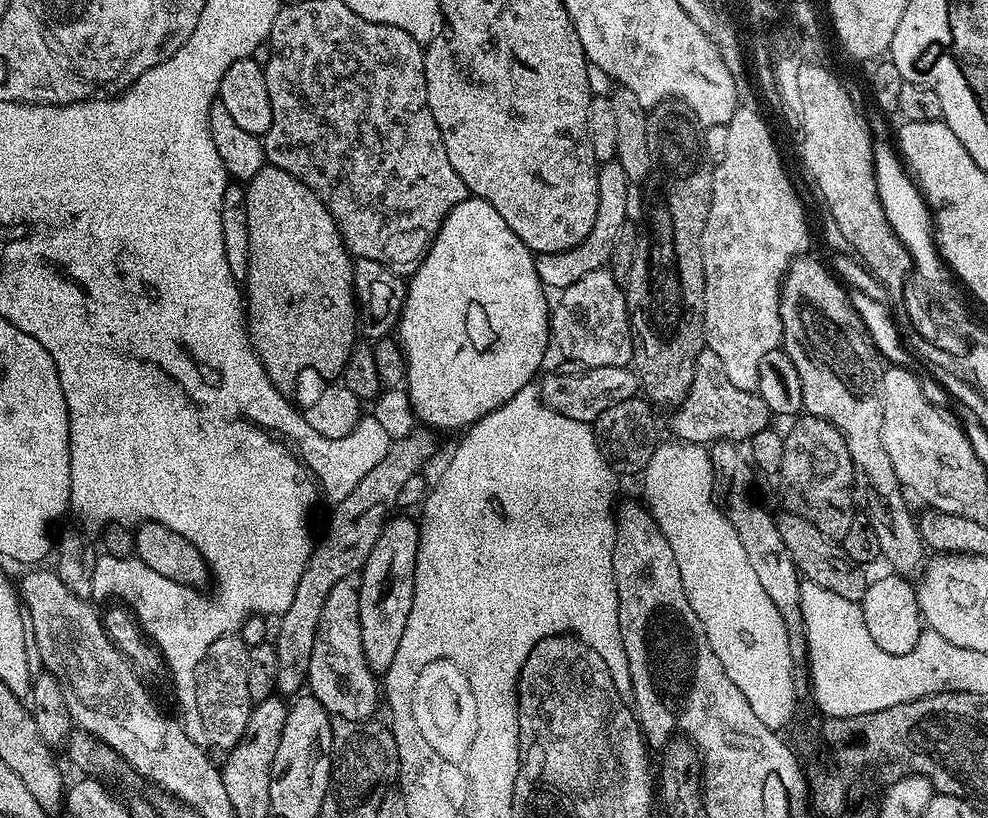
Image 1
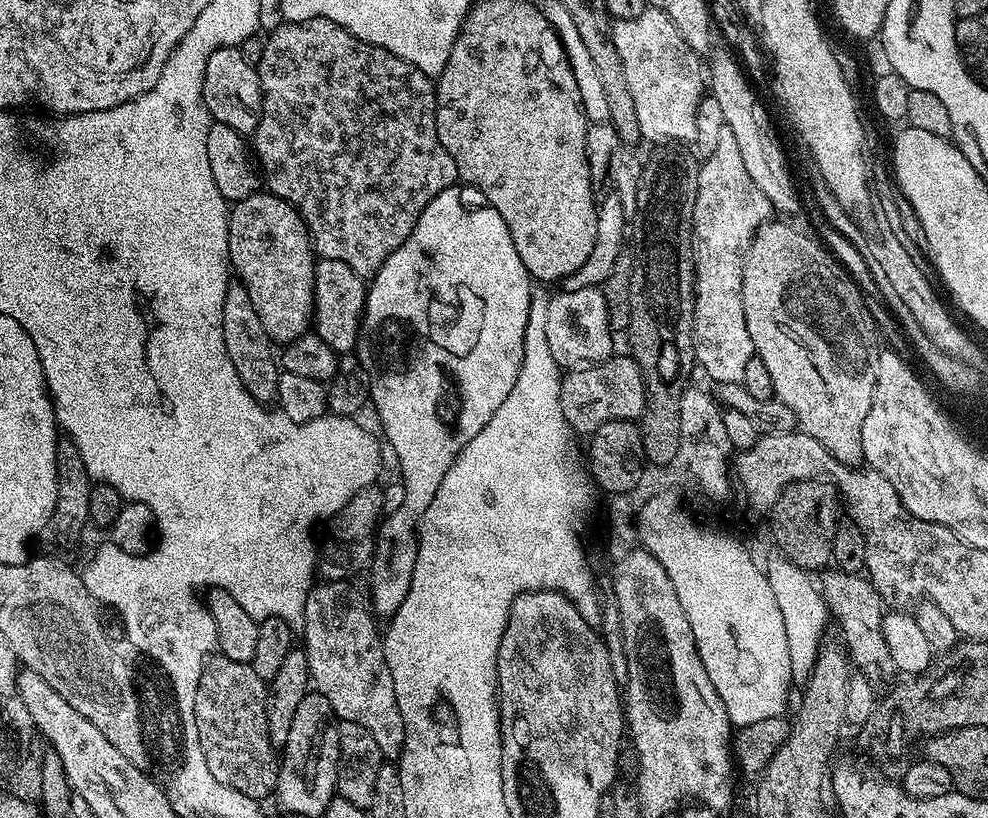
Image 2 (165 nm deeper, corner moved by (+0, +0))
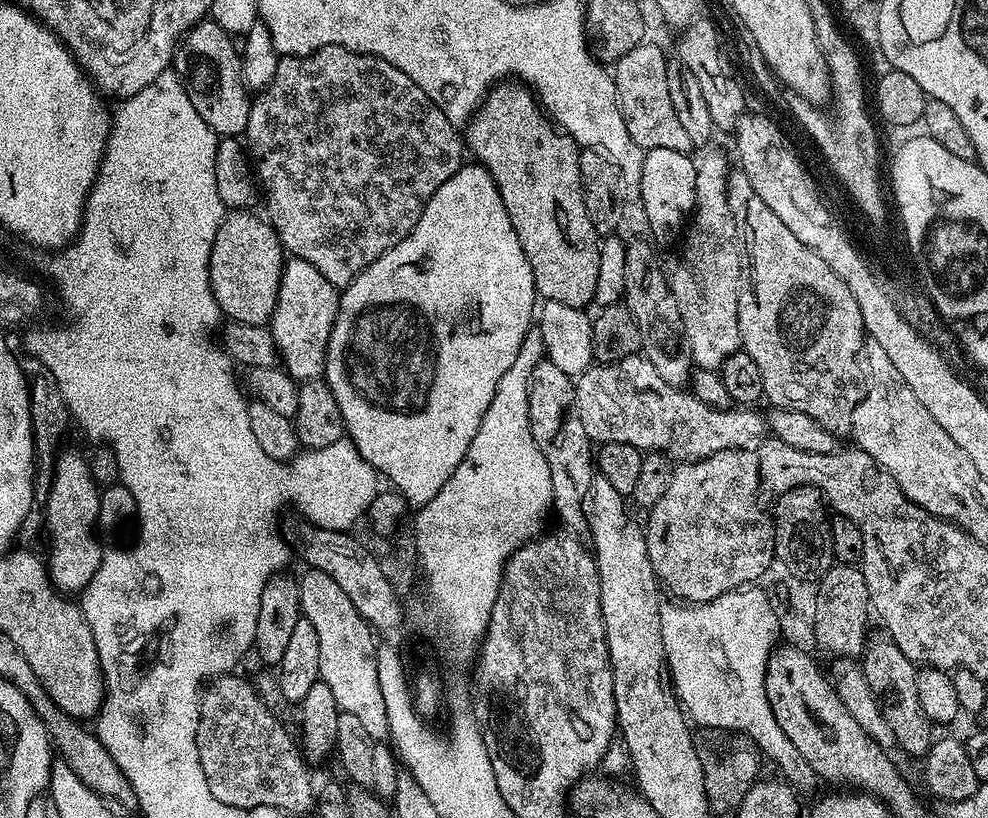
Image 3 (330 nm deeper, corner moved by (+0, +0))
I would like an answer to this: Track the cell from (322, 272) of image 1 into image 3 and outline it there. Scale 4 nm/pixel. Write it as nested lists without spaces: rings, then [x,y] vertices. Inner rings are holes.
[[[229,211],[220,224],[208,259],[210,286],[221,313],[238,324],[267,325],[278,302],[286,253],[276,231],[256,212]]]

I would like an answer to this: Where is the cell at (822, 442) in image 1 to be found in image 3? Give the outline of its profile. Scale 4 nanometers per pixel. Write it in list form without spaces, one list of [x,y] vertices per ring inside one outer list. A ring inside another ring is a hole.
[[[807,484],[801,488],[791,488],[776,500],[770,512],[770,532],[776,535],[774,556],[784,563],[786,571],[796,580],[819,581],[830,570],[832,543],[830,542],[830,512],[819,488]]]

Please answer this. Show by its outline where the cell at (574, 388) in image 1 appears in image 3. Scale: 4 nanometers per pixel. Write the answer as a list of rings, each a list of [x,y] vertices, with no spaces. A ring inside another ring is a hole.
[[[643,355],[626,357],[615,364],[593,363],[575,381],[578,415],[582,418],[583,429],[591,441],[597,445],[610,442],[626,442],[641,450],[655,450],[667,454],[673,461],[687,462],[701,460],[710,454],[718,454],[727,448],[750,448],[765,435],[766,420],[756,410],[737,410],[735,407],[711,408],[692,395],[691,391],[681,390],[662,382],[658,370],[650,366]]]

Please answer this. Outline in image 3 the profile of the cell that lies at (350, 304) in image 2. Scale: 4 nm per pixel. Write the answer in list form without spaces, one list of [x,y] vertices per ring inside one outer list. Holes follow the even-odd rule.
[[[285,259],[278,302],[270,321],[272,341],[276,343],[279,363],[297,382],[319,380],[324,375],[326,350],[340,305],[341,289],[335,288],[310,262]]]

